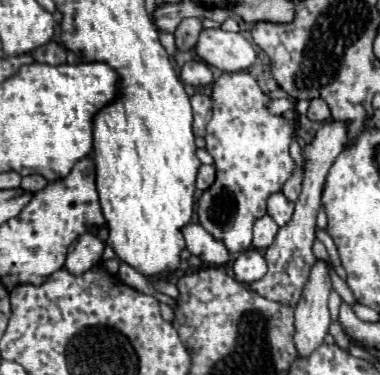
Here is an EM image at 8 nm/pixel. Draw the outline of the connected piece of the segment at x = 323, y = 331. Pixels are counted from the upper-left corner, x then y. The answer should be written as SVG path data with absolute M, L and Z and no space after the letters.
M316 260L294 312L296 316L294 342L300 356L310 356L324 342L324 336L328 334L330 292L332 292L332 282L330 282L328 262Z

